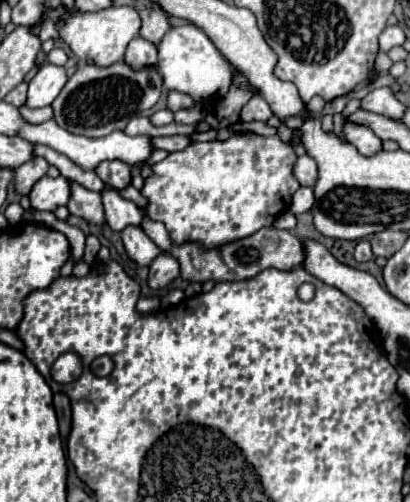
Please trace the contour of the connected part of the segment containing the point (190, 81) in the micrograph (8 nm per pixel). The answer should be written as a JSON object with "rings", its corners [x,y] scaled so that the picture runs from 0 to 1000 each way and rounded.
{"rings":[[[473,48],[415,52],[395,84],[385,84],[385,135],[410,179],[434,179],[468,191],[478,203],[512,203],[541,195],[566,163],[566,127],[517,92],[512,76]]]}

